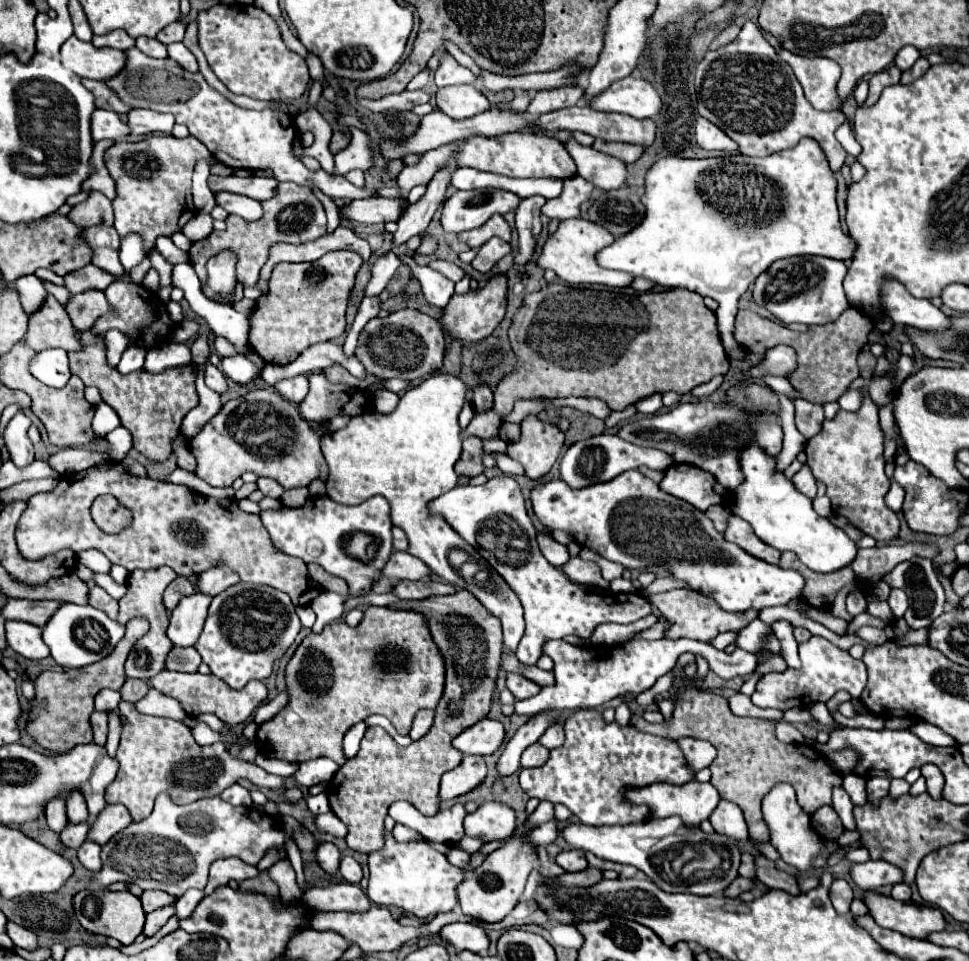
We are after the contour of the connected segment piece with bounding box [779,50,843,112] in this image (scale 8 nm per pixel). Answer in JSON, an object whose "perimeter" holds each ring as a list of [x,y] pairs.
{"perimeter":[[[781,50],[779,56],[793,68],[799,84],[805,90],[805,98],[813,104],[813,108],[823,112],[841,110],[843,100],[837,94],[841,68],[837,62],[829,58],[803,58],[791,54],[789,50]]]}

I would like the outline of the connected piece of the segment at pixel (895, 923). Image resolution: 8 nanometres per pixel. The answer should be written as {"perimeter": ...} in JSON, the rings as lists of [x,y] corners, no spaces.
{"perimeter":[[[867,890],[861,898],[873,916],[873,920],[887,930],[895,930],[909,938],[927,938],[931,932],[941,932],[947,928],[945,918],[937,908],[919,906],[913,902],[899,902],[891,896]]]}

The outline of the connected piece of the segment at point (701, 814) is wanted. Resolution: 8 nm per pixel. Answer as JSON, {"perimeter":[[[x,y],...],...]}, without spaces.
{"perimeter":[[[691,780],[683,786],[675,784],[651,784],[637,790],[627,790],[627,798],[633,804],[647,804],[651,808],[651,816],[655,818],[667,818],[667,816],[679,816],[683,824],[687,826],[699,826],[703,820],[711,816],[711,812],[719,804],[719,792],[711,784],[701,784],[697,780]]]}

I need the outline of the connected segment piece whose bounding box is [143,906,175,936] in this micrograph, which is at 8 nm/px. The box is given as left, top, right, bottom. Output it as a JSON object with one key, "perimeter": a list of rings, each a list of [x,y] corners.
{"perimeter":[[[163,906],[159,910],[153,910],[147,914],[147,920],[145,920],[145,936],[153,936],[171,916],[175,916],[175,908],[173,906]]]}

